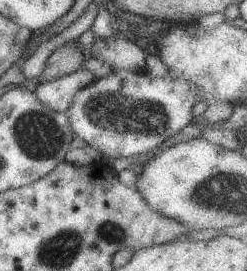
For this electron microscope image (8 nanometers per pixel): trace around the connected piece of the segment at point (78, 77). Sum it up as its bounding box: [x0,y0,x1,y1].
[31,68,97,113]

